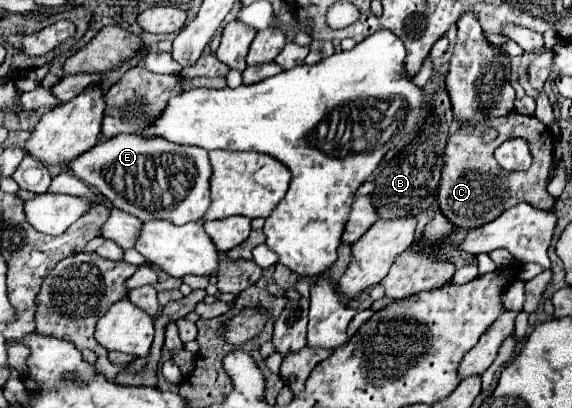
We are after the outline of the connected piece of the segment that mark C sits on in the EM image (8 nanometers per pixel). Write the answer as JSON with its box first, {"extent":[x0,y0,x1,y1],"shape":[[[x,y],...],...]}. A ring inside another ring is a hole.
{"extent":[439,111,555,229],"shape":[[[515,111],[515,115],[487,119],[483,125],[469,129],[461,127],[449,141],[447,141],[447,161],[443,167],[443,177],[439,183],[439,205],[445,217],[461,227],[461,229],[475,229],[481,227],[495,217],[499,217],[509,207],[515,207],[521,201],[527,201],[541,209],[553,209],[555,197],[547,193],[547,179],[553,163],[553,133],[543,129],[537,117],[527,117]],[[487,125],[487,127],[483,127]],[[485,129],[497,129],[497,139],[491,143],[483,141]],[[509,137],[523,137],[527,139],[533,155],[533,165],[527,171],[505,171],[497,165],[493,151]]]}

